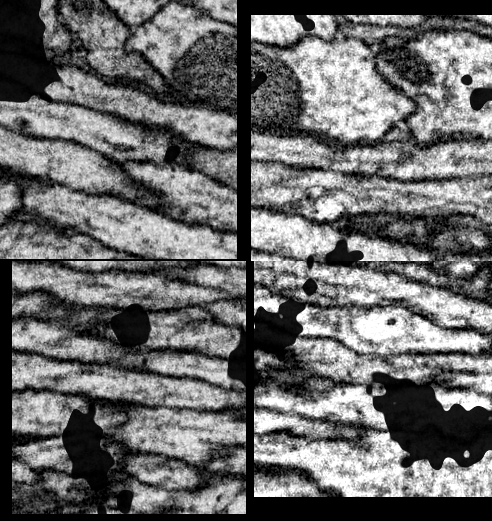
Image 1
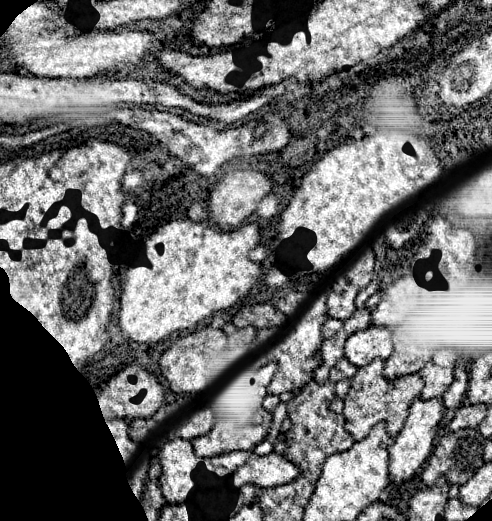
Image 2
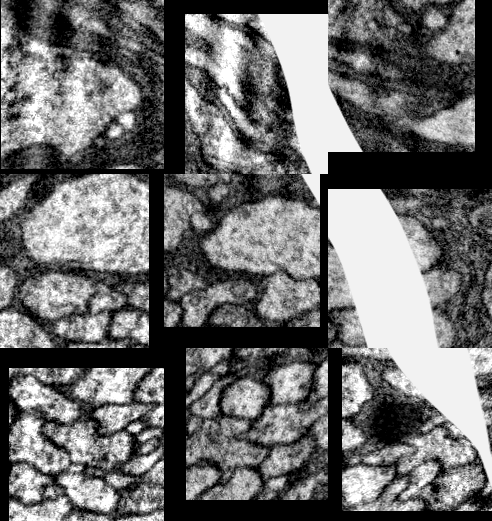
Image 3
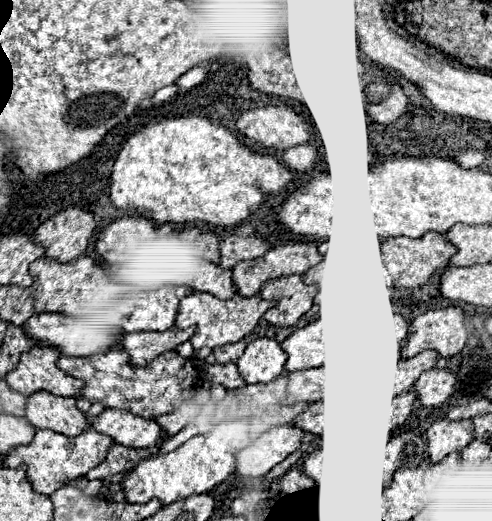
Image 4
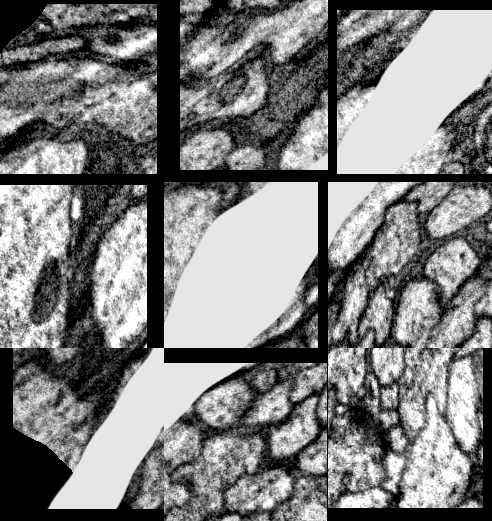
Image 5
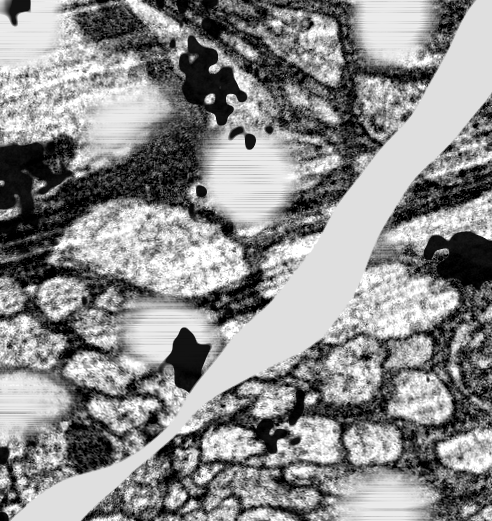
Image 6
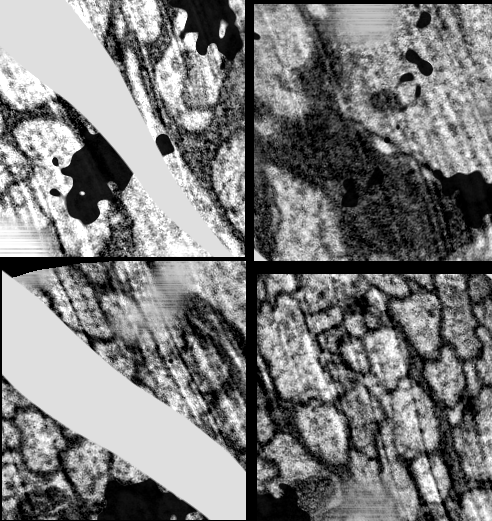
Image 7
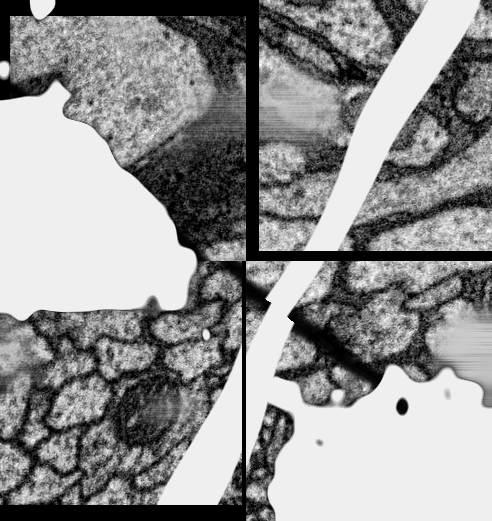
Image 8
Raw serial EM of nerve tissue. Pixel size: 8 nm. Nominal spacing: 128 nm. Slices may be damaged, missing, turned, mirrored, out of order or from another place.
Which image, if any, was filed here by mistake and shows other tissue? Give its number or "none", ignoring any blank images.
1

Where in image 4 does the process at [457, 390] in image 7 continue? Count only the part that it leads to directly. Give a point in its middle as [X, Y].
[291, 302]

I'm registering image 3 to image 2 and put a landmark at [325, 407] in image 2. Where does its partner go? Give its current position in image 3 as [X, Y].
[156, 471]

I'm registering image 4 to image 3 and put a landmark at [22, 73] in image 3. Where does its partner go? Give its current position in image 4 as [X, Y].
[70, 24]

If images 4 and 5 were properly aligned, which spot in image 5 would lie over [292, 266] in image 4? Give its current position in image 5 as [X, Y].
[355, 306]

